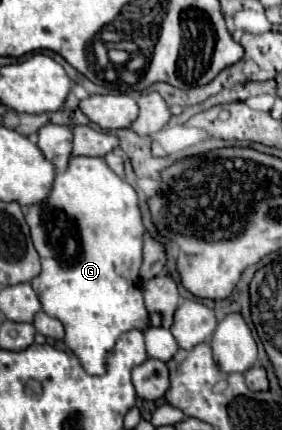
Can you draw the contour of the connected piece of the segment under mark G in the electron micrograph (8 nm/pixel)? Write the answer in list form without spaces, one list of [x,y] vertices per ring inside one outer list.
[[[72,158],[70,160],[70,166],[66,172],[62,174],[56,174],[56,180],[52,184],[52,192],[50,192],[50,198],[42,204],[36,204],[36,206],[30,206],[28,212],[26,212],[26,222],[30,226],[30,236],[32,236],[32,242],[34,242],[34,248],[38,250],[40,254],[40,262],[42,262],[42,272],[32,280],[32,288],[36,290],[38,298],[40,298],[40,304],[42,304],[42,310],[52,316],[52,318],[58,318],[62,324],[64,324],[64,342],[66,346],[80,358],[84,370],[92,376],[102,376],[104,374],[104,360],[108,356],[108,352],[114,348],[116,340],[120,334],[128,332],[128,330],[142,330],[148,326],[148,312],[144,308],[144,300],[142,296],[136,292],[140,288],[140,280],[138,280],[138,270],[140,270],[140,264],[142,264],[142,234],[144,234],[144,224],[142,224],[142,212],[140,212],[140,206],[138,206],[138,194],[136,190],[126,182],[122,180],[120,176],[116,176],[110,166],[104,162],[104,158]]]

